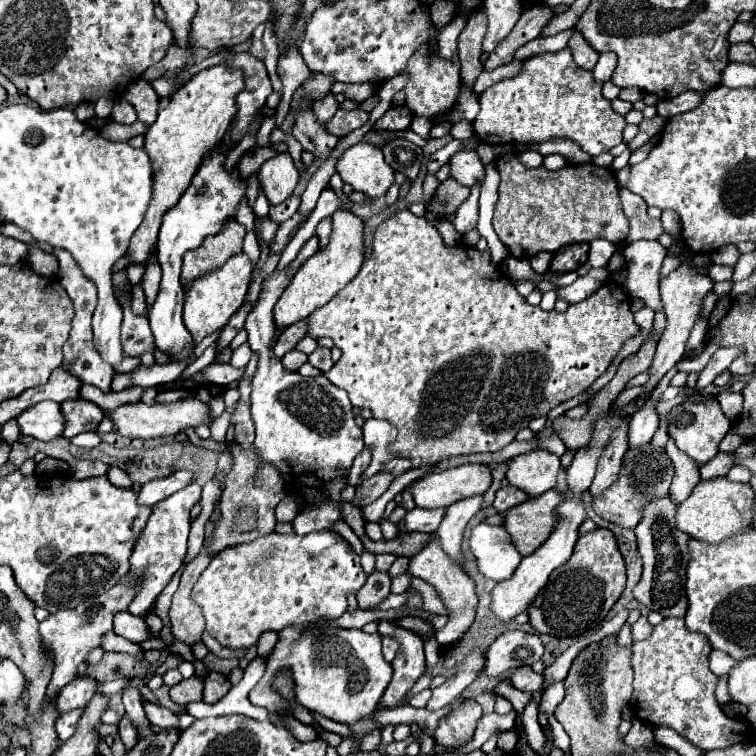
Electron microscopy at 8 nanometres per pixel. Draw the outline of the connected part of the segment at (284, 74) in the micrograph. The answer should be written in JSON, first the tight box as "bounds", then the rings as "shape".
{"bounds":[277,47,311,127],"shape":[[[289,47],[283,57],[279,59],[279,65],[277,65],[277,71],[281,75],[281,81],[283,81],[283,99],[281,99],[281,105],[277,109],[277,127],[281,127],[281,123],[285,121],[285,115],[289,113],[289,103],[291,103],[291,95],[293,91],[311,77],[309,69],[305,67],[305,61],[301,59],[297,47]]]}

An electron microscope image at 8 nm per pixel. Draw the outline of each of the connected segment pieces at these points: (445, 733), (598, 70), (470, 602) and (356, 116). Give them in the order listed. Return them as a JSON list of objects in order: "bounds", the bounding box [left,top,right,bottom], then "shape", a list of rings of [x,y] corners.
[{"bounds":[433,699,481,751],"shape":[[[473,699],[463,701],[463,705],[455,711],[451,711],[447,717],[443,717],[433,731],[433,739],[437,745],[445,747],[447,751],[453,751],[467,741],[473,739],[477,721],[481,717],[481,705]]]},{"bounds":[593,53,617,83],"shape":[[[601,53],[597,65],[593,67],[593,77],[597,81],[601,81],[601,83],[609,81],[611,75],[613,75],[613,71],[615,71],[615,65],[617,65],[617,55],[613,55],[613,53]]]},{"bounds":[409,533,477,643],"shape":[[[431,533],[431,541],[429,541],[415,557],[411,557],[411,561],[409,561],[409,571],[411,571],[415,577],[419,577],[419,579],[427,581],[429,585],[433,585],[433,587],[437,589],[439,597],[443,599],[445,607],[449,609],[449,621],[447,621],[447,625],[445,625],[441,631],[435,633],[435,639],[437,639],[439,643],[445,643],[445,635],[447,635],[447,643],[453,643],[455,639],[459,639],[459,637],[455,637],[455,635],[467,633],[467,629],[471,627],[471,623],[473,623],[473,619],[475,619],[475,607],[477,607],[475,583],[473,583],[473,579],[471,579],[457,563],[453,563],[453,559],[443,551],[437,533]]]},{"bounds":[325,109,369,137],"shape":[[[337,109],[337,113],[325,123],[325,127],[337,135],[337,137],[345,137],[347,133],[359,129],[361,125],[365,125],[369,119],[369,113],[363,109],[357,111],[345,111],[345,109]]]}]

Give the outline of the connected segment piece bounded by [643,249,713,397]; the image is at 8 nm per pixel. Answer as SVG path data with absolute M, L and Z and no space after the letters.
M683 249L683 251L679 253L681 265L679 265L675 271L671 271L667 277L663 277L663 279L661 279L661 285L659 285L659 289L661 289L661 301L663 301L663 305L665 305L665 315L667 315L667 329L665 329L665 335L661 337L661 343L657 343L655 359L653 359L653 363L651 363L651 379L649 379L649 383L645 385L645 395L643 395L643 397L647 397L647 395L655 389L657 381L659 381L671 367L675 367L675 363L683 357L683 353L685 353L685 343L687 343L689 333L691 333L691 329L693 329L693 325L695 325L695 319L699 317L699 311L701 311L701 301L703 301L703 297L713 289L713 281L711 281L707 275L695 273L695 271L691 269L687 257L689 257L689 253L687 253L687 249Z

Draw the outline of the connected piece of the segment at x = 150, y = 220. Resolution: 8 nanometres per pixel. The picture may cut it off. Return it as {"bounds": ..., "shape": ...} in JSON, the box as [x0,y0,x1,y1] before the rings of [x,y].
{"bounds":[127,65,245,263],"shape":[[[215,65],[193,75],[185,83],[185,87],[177,89],[169,97],[169,105],[159,111],[157,121],[149,127],[145,135],[145,149],[149,151],[149,157],[153,159],[155,189],[153,189],[153,199],[149,203],[149,211],[141,227],[133,233],[133,239],[127,251],[131,257],[131,263],[147,261],[151,247],[157,245],[157,233],[161,227],[163,213],[169,207],[173,207],[173,203],[177,203],[177,199],[189,187],[197,167],[207,157],[207,151],[215,149],[221,143],[229,123],[233,121],[237,113],[235,97],[243,91],[243,87],[245,87],[245,81],[243,81],[241,69]]]}

